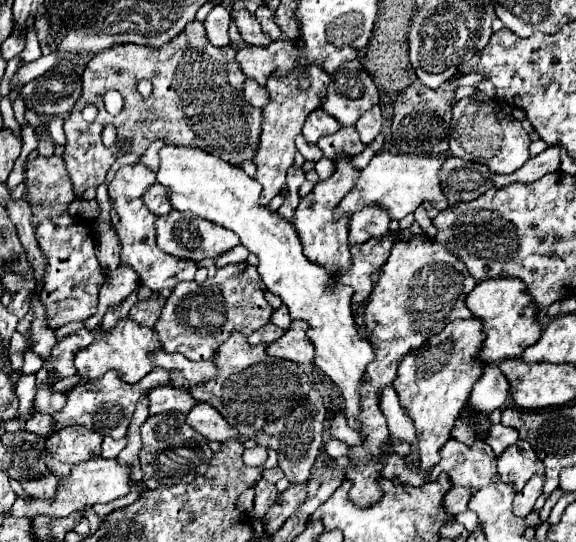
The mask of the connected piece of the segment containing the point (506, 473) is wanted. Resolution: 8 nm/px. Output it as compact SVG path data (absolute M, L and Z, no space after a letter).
M518 440L498 456L498 474L520 490L532 476L544 474L544 466L532 446L526 440Z

